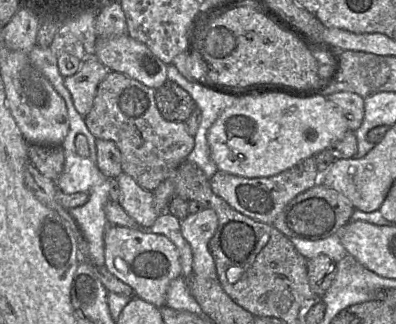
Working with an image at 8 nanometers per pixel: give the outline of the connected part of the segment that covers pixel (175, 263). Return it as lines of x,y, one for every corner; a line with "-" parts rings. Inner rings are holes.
109,224
104,233
104,256
104,266
110,274
131,287
133,296
141,298
157,308
165,306
170,282
182,275
177,247
164,235
155,234
148,229
130,229

